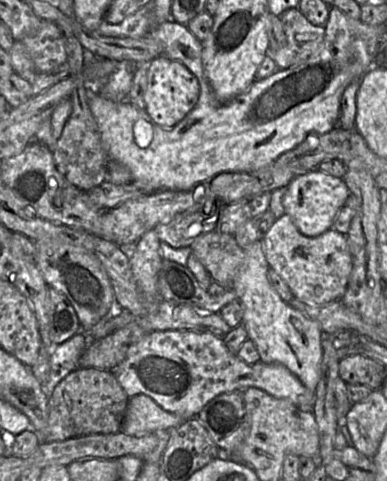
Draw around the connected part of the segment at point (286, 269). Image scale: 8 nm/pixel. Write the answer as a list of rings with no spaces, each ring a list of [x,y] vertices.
[[[284,214],[274,221],[262,244],[269,267],[285,281],[295,298],[318,305],[342,299],[353,266],[345,235],[331,228],[317,237],[304,236]]]

